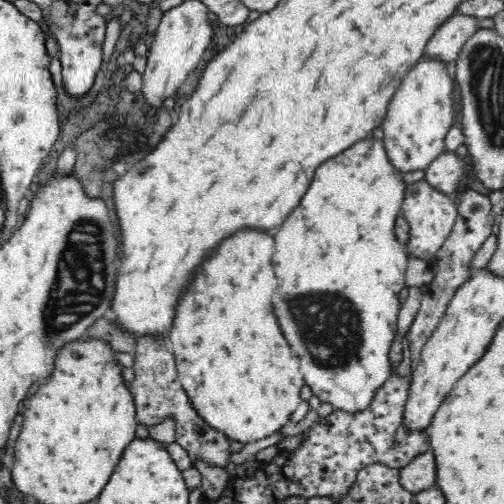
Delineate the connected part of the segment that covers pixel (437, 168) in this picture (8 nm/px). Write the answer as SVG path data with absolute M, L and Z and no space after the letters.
M445 151L427 166L423 178L432 188L451 196L466 174L466 161L456 153Z

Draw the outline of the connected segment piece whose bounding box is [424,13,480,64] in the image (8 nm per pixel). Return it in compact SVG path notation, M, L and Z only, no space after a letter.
M454 14L445 20L426 43L424 57L453 63L463 44L479 29L476 21L480 18L467 14Z

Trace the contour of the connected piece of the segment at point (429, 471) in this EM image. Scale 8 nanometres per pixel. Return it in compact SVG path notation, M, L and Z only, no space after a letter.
M431 450L415 456L400 471L400 484L411 493L434 487L436 476L435 456Z

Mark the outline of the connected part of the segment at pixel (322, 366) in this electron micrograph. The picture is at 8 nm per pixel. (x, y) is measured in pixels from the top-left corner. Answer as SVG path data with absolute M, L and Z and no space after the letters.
M372 136L364 139L364 142L358 142L326 160L326 164L322 164L316 172L316 180L310 184L306 196L302 198L302 202L298 204L298 208L284 220L284 224L280 226L280 230L274 234L274 242L276 242L276 254L272 260L274 272L280 280L278 284L278 294L274 298L274 312L278 316L278 324L286 336L288 346L298 354L300 358L300 372L304 376L305 384L310 386L313 395L318 396L321 402L332 404L334 409L343 410L344 412L355 412L366 410L370 406L370 402L374 400L374 394L378 392L378 388L386 382L395 372L391 368L391 360L388 357L388 350L392 346L392 340L396 336L397 316L401 307L399 294L405 286L407 286L406 270L408 267L409 254L406 246L398 242L395 234L395 220L401 214L401 204L404 200L404 191L407 184L402 179L402 174L389 161L382 140L374 139Z

